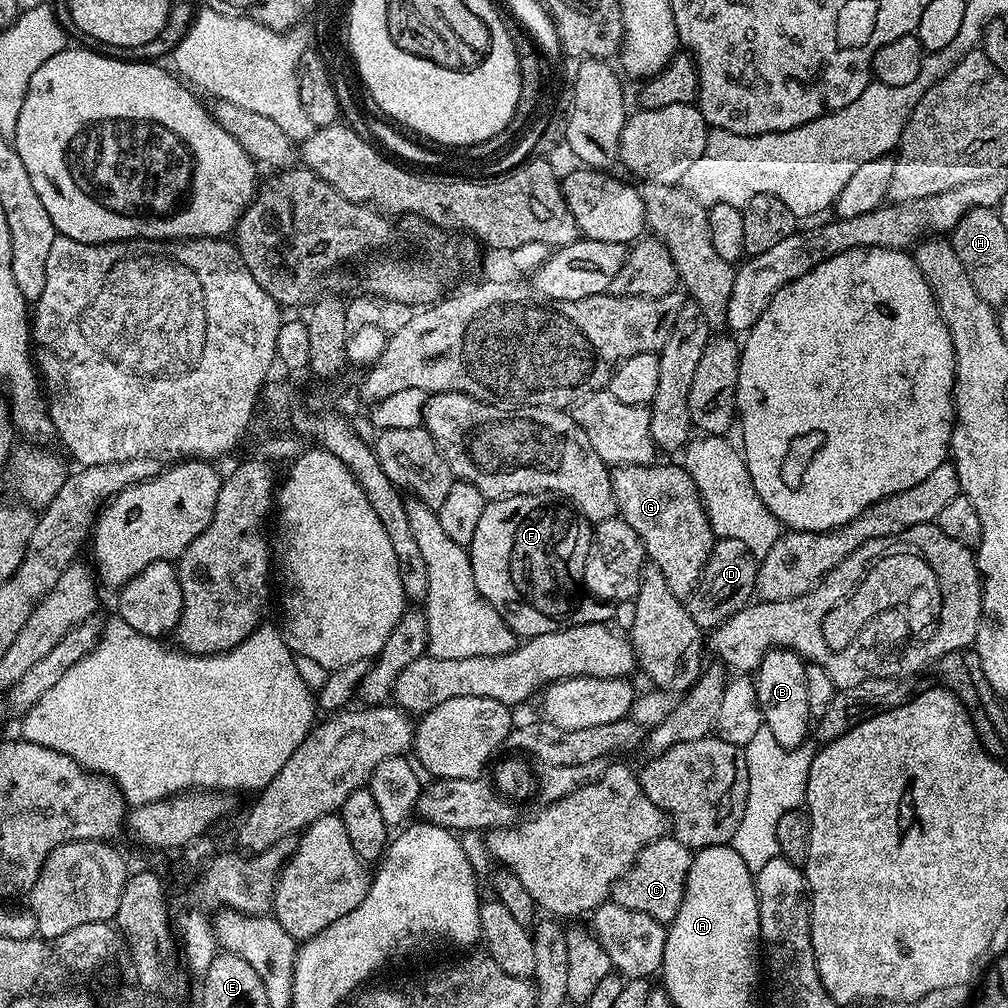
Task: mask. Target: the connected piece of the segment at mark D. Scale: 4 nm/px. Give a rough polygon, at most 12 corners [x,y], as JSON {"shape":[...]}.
{"shape":[[738,538],[713,543],[686,597],[701,630],[749,604],[758,558]]}

